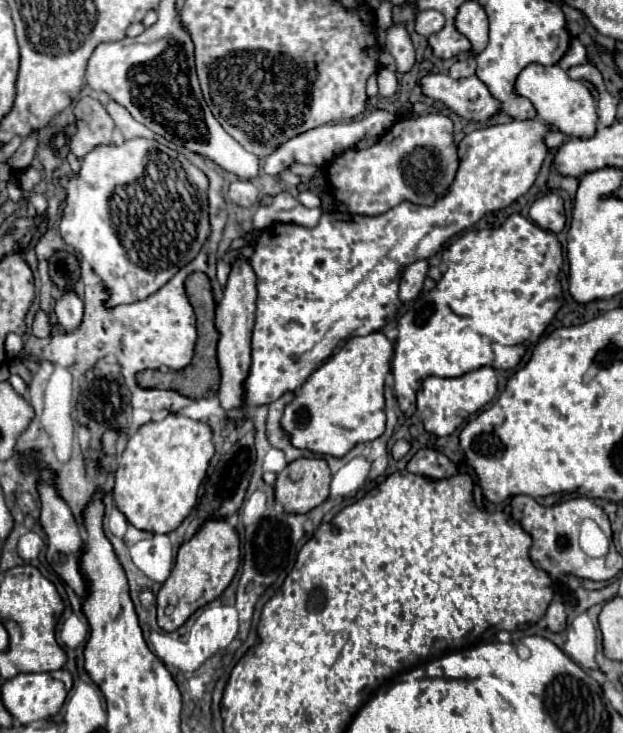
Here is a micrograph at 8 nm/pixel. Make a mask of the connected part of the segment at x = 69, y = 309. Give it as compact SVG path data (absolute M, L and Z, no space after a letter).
M69 290L57 302L55 314L57 314L57 322L65 328L65 332L73 332L73 328L77 328L77 324L81 324L83 320L83 302L77 298L73 290Z

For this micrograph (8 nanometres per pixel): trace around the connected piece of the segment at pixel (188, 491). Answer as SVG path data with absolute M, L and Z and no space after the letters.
M167 414L163 420L145 422L127 440L117 462L113 488L117 508L139 530L153 534L173 532L193 510L213 452L213 432L203 422L181 414Z

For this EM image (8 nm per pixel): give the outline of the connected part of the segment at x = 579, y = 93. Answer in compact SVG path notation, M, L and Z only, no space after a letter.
M541 64L525 66L515 80L513 92L517 92L517 96L525 96L527 100L531 100L531 104L537 110L539 120L557 126L561 132L565 132L569 136L577 136L577 138L593 136L595 122L597 122L595 100L583 82L571 80L567 76L567 72L561 70L557 64L549 66L549 68L545 68Z

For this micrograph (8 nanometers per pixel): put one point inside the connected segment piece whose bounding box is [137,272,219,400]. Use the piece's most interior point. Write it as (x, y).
(200, 379)

